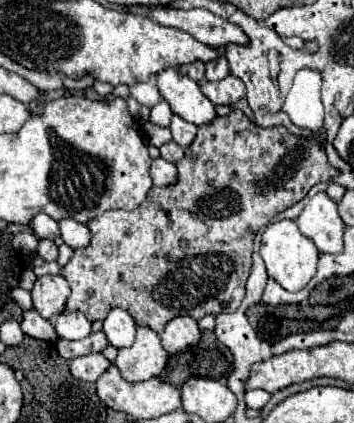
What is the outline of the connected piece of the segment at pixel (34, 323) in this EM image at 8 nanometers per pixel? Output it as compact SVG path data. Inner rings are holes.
M29 308L29 310L23 310L23 320L21 320L21 330L31 336L31 338L37 338L37 340L47 340L47 342L57 342L57 334L55 334L55 328L49 320L41 318L39 312L35 308Z

